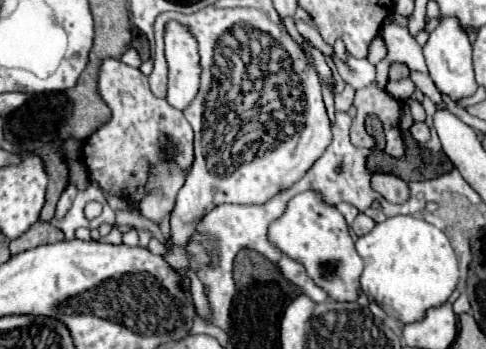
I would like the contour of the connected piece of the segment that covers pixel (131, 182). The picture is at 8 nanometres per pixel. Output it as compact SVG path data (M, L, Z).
M107 58L101 64L99 94L111 108L111 120L93 132L83 148L83 162L91 180L95 180L107 194L131 204L139 204L147 196L145 186L151 166L175 160L183 172L189 172L195 158L193 128L181 110L175 110L151 92L147 76L152 70L152 58L143 62L140 70L123 64L117 58Z

